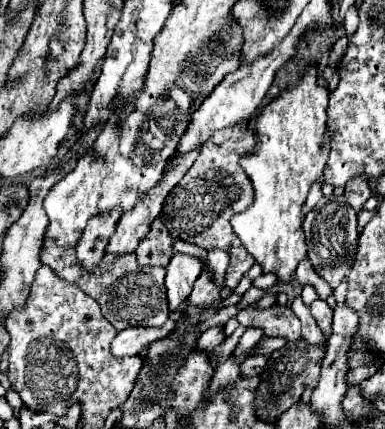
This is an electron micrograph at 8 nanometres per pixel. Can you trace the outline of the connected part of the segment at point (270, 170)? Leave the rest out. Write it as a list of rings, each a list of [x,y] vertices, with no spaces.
[[[316,63],[308,65],[296,85],[288,85],[256,117],[256,149],[240,157],[240,167],[252,181],[252,205],[234,215],[230,225],[248,253],[262,265],[262,271],[274,271],[280,281],[288,281],[302,257],[306,243],[302,231],[302,205],[310,185],[322,175],[328,159],[328,83],[318,73]]]

